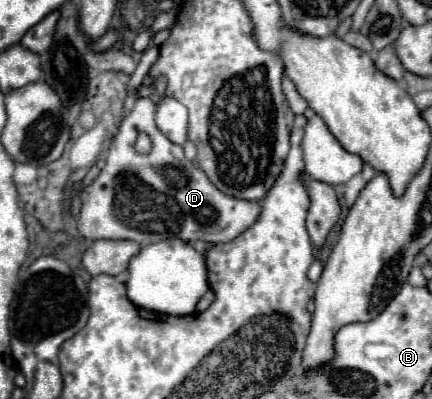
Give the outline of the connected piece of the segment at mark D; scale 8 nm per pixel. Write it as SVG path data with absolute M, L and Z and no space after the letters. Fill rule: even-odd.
M138 98L134 110L120 122L120 132L112 138L102 172L80 196L80 234L88 240L134 240L140 246L166 238L180 238L184 242L204 240L208 244L234 240L258 218L258 202L222 194L208 176L184 156L182 148L156 128L154 110L156 104L152 98ZM140 132L146 132L152 140L148 156L140 156L134 148Z

